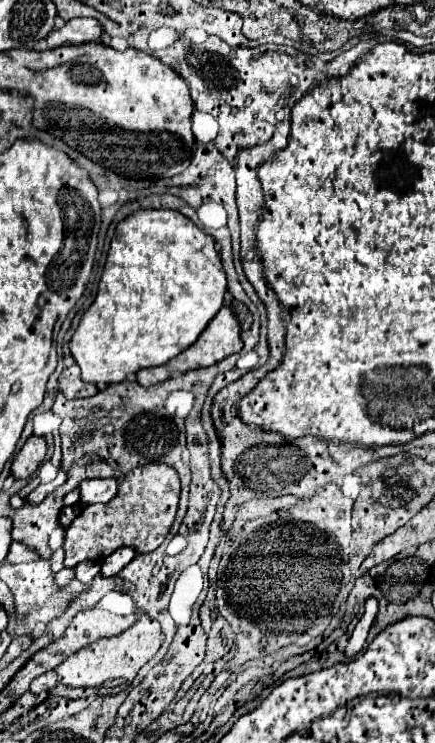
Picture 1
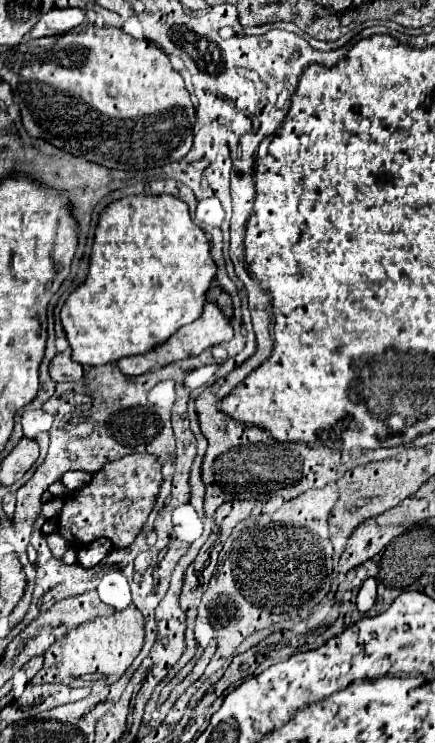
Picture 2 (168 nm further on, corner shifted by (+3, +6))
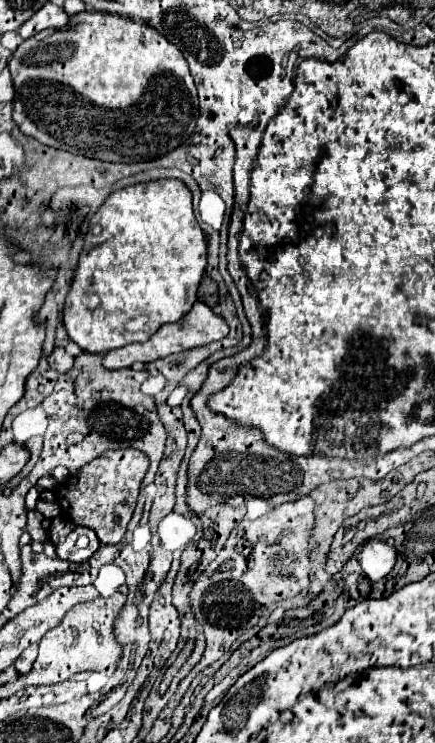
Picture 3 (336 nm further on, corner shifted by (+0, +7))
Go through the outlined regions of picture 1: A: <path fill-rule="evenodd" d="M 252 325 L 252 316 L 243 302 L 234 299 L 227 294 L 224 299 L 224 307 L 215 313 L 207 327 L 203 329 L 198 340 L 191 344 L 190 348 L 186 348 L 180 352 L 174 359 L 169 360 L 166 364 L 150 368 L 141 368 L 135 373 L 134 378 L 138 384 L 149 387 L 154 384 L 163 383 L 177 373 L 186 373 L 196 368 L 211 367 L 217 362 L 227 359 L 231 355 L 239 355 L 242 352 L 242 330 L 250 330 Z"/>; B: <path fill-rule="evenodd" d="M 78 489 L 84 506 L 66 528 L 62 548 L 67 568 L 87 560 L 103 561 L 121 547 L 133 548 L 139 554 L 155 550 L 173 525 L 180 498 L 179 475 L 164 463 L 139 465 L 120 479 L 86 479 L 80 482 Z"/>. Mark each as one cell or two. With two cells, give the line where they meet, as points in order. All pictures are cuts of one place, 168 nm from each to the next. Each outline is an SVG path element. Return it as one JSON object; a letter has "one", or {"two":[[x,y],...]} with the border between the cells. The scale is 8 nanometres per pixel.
{"A":{"two":[[224,307],[229,307],[232,310],[235,319],[242,329]]},"B":{"two":[[118,479],[116,493],[110,499],[106,502],[84,505]]}}

